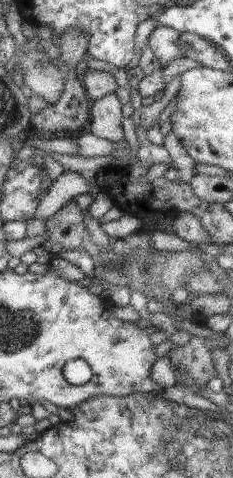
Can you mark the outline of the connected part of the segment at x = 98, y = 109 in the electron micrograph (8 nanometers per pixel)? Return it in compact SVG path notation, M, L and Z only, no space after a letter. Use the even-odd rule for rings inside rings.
M114 92L91 101L89 114L92 119L86 128L92 135L116 143L123 139L121 104Z

